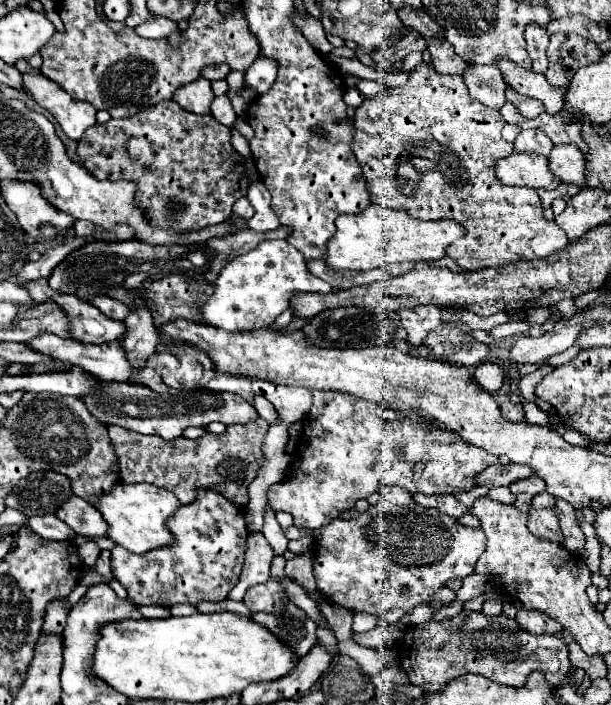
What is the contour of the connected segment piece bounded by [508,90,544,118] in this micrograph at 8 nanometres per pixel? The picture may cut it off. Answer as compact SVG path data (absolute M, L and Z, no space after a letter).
M508 90L508 100L512 100L512 104L520 110L522 116L526 118L538 118L542 112L544 112L544 104L538 102L538 100L532 100L532 98L526 98L526 96L520 96L518 92L514 90Z

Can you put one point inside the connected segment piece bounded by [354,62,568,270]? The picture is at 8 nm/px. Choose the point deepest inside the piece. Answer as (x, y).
(426, 147)

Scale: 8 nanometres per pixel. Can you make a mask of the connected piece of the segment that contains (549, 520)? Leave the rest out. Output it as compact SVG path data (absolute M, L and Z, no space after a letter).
M530 508L530 518L528 518L528 528L534 536L540 536L544 540L550 540L554 544L562 544L564 536L560 532L560 524L558 518L554 516L554 512L550 508L546 510L536 510Z

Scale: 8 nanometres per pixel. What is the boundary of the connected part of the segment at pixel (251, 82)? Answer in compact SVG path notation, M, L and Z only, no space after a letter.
M258 58L246 70L244 84L246 84L246 88L254 90L260 96L272 88L274 78L276 78L276 62L268 62L268 58Z

